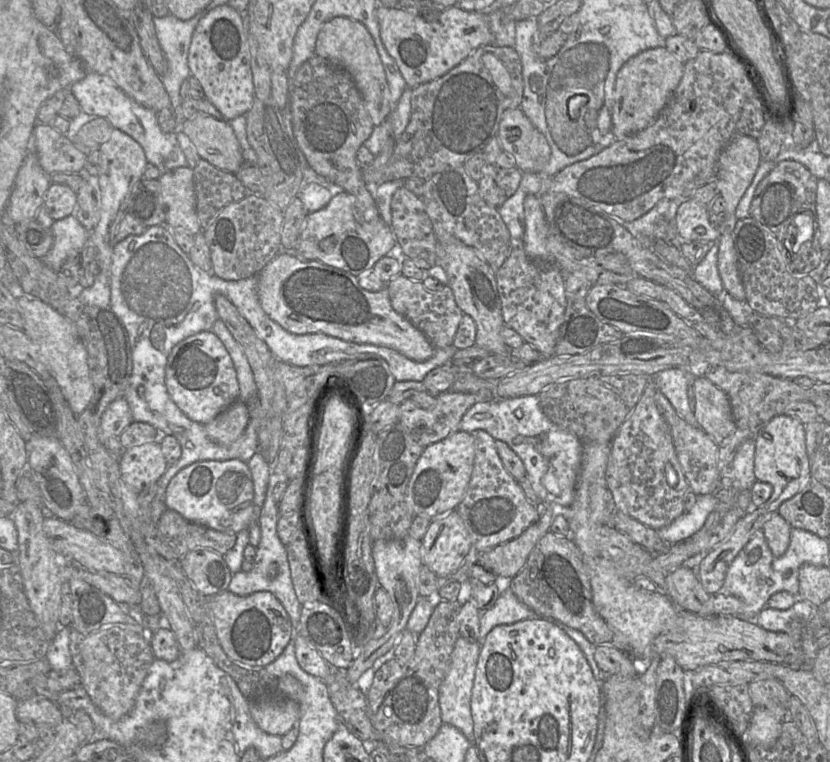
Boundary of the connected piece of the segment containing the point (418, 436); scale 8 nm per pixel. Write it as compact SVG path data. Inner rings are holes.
M446 391L437 396L437 402L431 409L423 409L411 398L400 404L399 422L407 429L411 436L423 447L441 441L453 433L460 430L461 420L466 411L479 402L479 397L475 394Z

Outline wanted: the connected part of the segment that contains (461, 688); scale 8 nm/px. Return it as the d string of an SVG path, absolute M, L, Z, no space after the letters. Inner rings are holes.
M459 636L454 645L449 669L439 688L439 706L442 722L459 729L471 745L474 745L474 731L470 702L480 649L479 642L470 642Z

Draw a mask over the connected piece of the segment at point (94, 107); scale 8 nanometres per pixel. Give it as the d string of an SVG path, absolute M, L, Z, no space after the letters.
M89 71L83 79L70 85L69 89L83 112L106 118L113 128L123 131L137 141L143 148L147 161L155 165L161 174L187 166L176 133L163 132L158 124L156 112L137 103L108 76Z

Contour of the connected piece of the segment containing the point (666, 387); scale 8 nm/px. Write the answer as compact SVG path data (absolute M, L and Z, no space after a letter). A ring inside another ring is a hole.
M673 367L656 374L654 382L657 390L667 398L677 414L689 425L699 427L688 401L689 375L683 369Z

